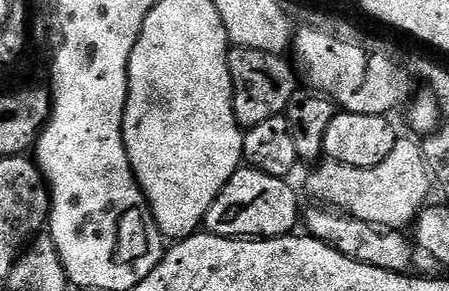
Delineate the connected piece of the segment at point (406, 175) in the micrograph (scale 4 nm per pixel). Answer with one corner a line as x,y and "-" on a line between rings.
399,137
396,148
392,148
392,156
388,156
384,164
376,164
376,168
352,168
348,164
323,161
317,167
319,170
310,178
310,190
318,197
315,199
321,200
327,207
351,214
353,218
368,220
372,224
384,224
397,230
406,228
409,222
411,225
427,205
426,197
430,194
430,186
432,190
432,175
430,167
426,164
426,158
422,155
421,145
417,141
414,143
413,137
410,138

